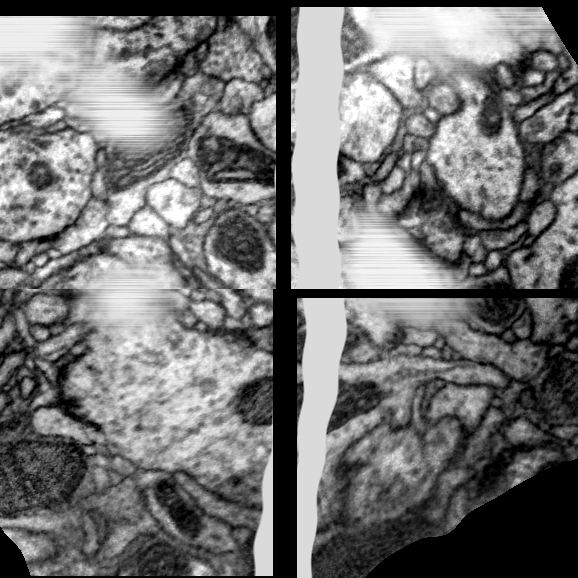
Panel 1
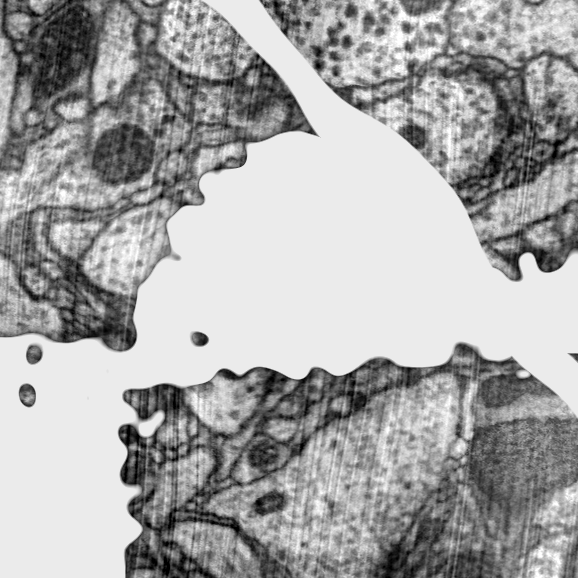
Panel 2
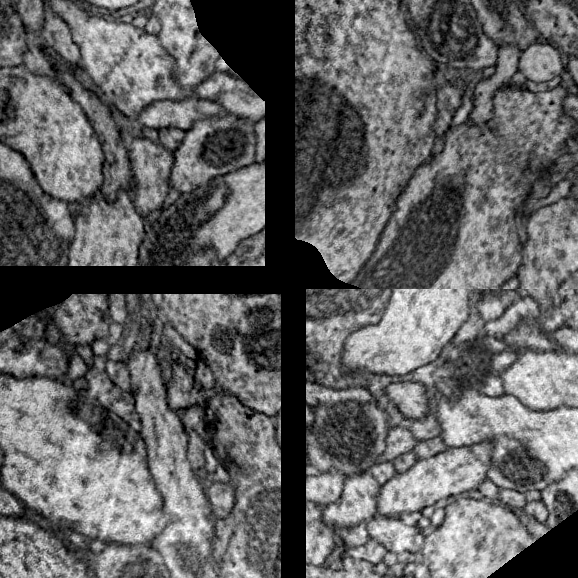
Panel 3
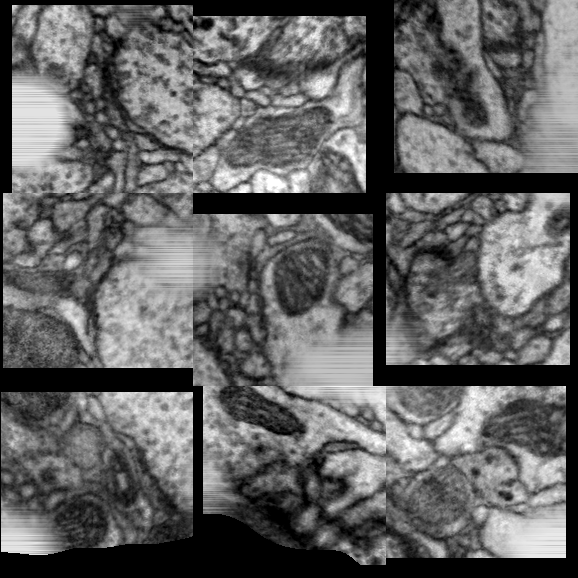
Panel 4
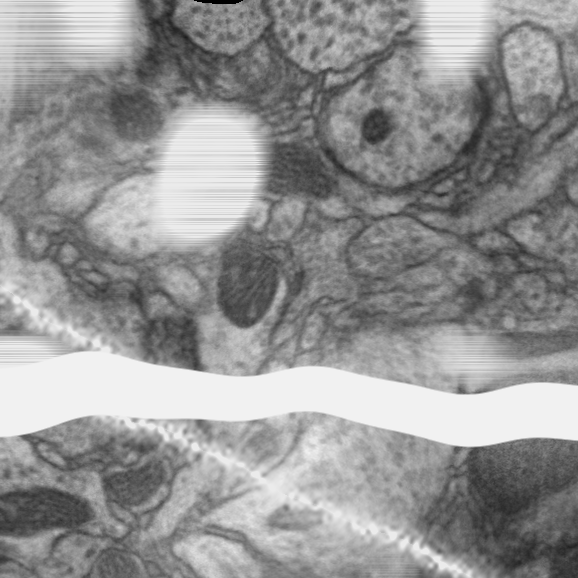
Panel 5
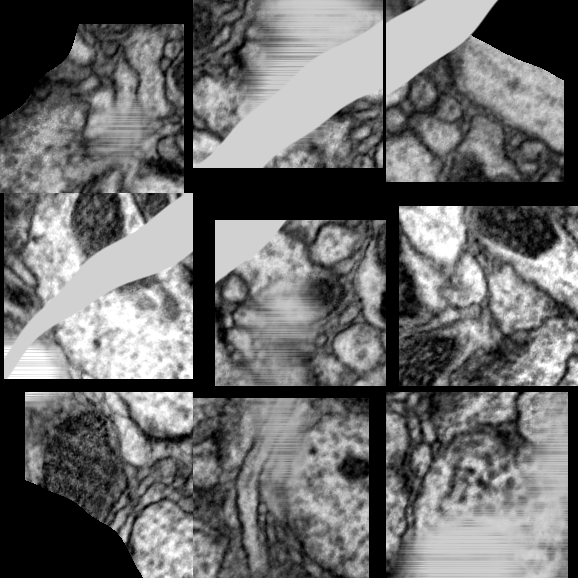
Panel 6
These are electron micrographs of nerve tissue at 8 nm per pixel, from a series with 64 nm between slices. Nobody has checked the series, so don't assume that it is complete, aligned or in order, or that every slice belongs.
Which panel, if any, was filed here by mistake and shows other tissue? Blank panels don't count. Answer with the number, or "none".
3

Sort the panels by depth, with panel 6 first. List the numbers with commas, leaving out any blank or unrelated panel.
6, 1, 4, 5, 2

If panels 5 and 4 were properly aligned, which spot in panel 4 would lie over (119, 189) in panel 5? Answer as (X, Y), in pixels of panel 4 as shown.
(453, 139)

